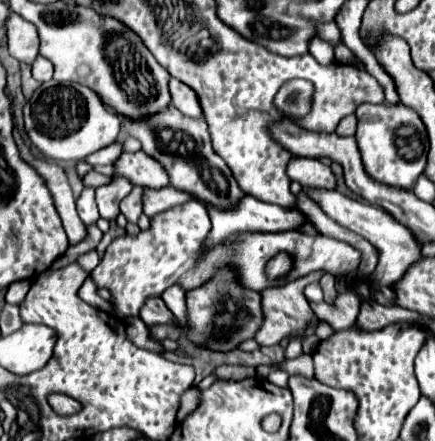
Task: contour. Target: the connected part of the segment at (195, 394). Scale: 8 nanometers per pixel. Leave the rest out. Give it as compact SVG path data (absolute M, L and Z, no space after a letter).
M190 388L183 393L182 397L180 398L181 409L176 415L178 422L183 421L189 413L196 409L199 403L200 395L201 391L197 388Z

